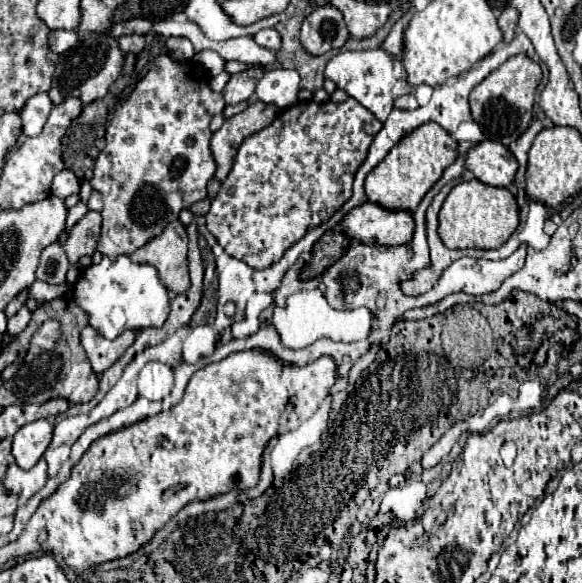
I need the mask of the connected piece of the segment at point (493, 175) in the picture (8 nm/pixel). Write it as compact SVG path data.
M485 140L469 150L465 166L483 184L507 188L515 180L515 172L519 168L519 162L509 152L509 148L505 148L503 144L497 144L493 140Z

